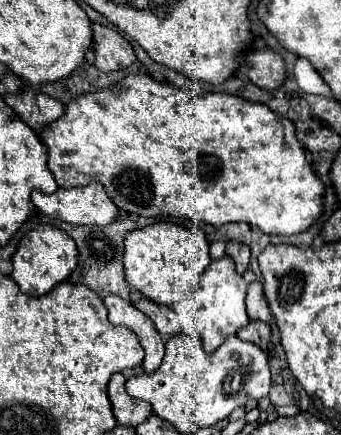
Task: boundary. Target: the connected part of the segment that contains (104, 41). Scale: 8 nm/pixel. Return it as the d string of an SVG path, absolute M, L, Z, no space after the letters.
M93 24L93 38L95 38L95 66L103 72L125 70L129 68L137 56L133 46L113 28Z

